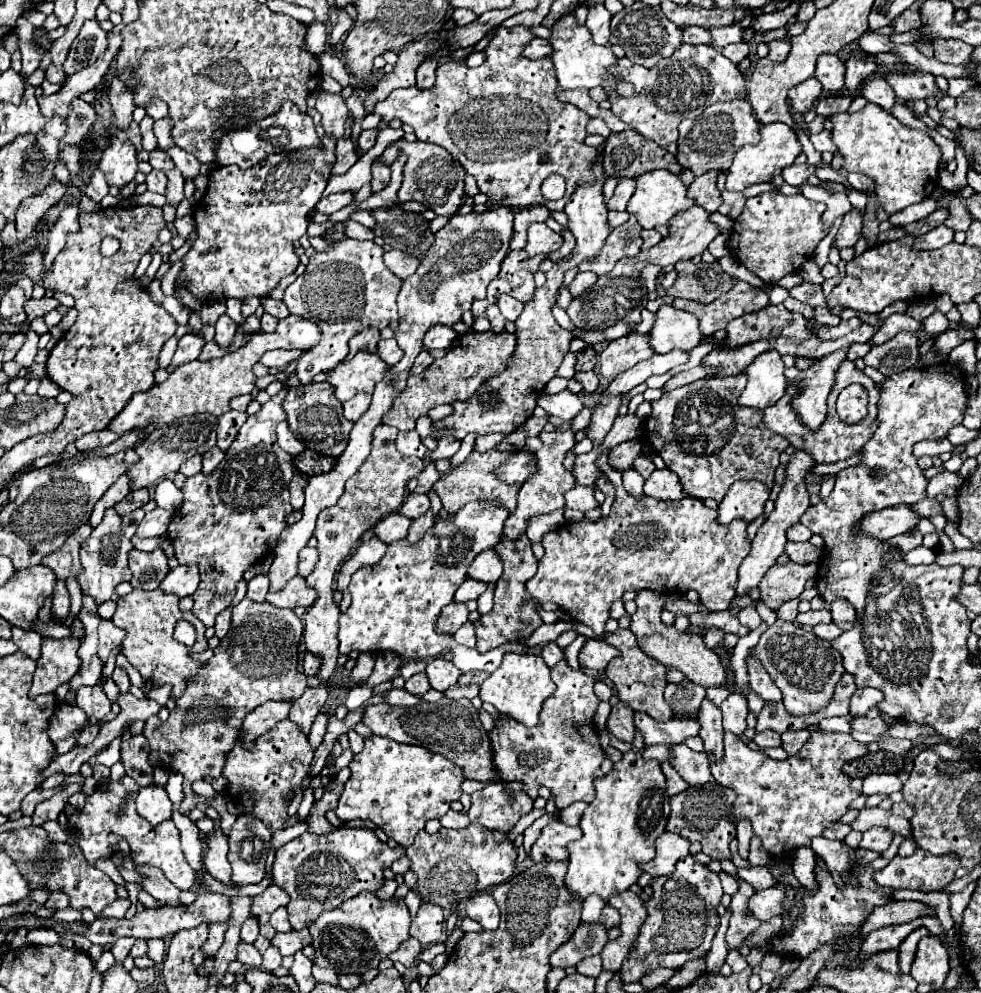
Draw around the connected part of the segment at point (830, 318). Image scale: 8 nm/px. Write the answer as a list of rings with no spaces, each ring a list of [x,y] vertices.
[[[816,308],[814,313],[815,320],[820,324],[836,326],[840,323],[840,317],[832,315],[826,308]]]

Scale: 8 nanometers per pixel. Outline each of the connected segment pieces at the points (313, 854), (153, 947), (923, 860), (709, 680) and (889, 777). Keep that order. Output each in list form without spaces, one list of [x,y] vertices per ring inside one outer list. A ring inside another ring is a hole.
[[[335,830],[331,834],[303,834],[287,844],[283,844],[277,852],[275,852],[275,862],[273,862],[273,882],[283,888],[289,896],[291,902],[287,904],[289,910],[289,922],[293,930],[303,930],[303,926],[311,926],[317,916],[325,910],[333,910],[339,904],[343,904],[345,900],[361,894],[361,892],[377,892],[383,886],[383,872],[385,868],[389,868],[393,864],[393,860],[405,856],[405,848],[397,846],[397,848],[389,848],[385,842],[381,842],[373,830]]]
[[[149,940],[149,954],[147,954],[155,964],[163,962],[165,956],[165,944],[163,940]]]
[[[917,848],[913,856],[895,856],[883,870],[875,870],[875,882],[889,888],[941,890],[953,880],[959,860],[955,856],[933,856]]]
[[[637,590],[637,612],[631,616],[631,630],[635,632],[639,646],[655,660],[659,660],[663,666],[669,668],[677,668],[681,670],[691,682],[703,686],[703,688],[713,688],[713,686],[721,686],[727,688],[727,670],[723,668],[723,662],[719,658],[717,652],[709,650],[703,644],[703,636],[701,634],[693,634],[693,632],[679,632],[677,628],[671,628],[667,624],[661,622],[659,614],[663,610],[663,602],[665,602],[665,594],[655,594],[655,590]]]
[[[871,774],[863,780],[863,796],[893,794],[903,788],[897,774]]]

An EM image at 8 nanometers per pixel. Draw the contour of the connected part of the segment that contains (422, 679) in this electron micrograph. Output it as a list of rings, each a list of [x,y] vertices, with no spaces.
[[[419,672],[419,674],[415,674],[413,678],[409,678],[409,680],[405,682],[405,690],[411,692],[411,694],[415,694],[415,696],[427,694],[429,688],[431,688],[431,686],[429,686],[429,680],[427,680],[427,674],[425,674],[425,672]]]

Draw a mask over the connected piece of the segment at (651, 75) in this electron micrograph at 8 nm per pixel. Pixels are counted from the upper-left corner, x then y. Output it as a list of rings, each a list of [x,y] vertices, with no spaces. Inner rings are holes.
[[[687,44],[677,50],[671,58],[665,58],[655,68],[643,68],[633,64],[629,58],[622,58],[611,68],[613,80],[605,80],[603,88],[607,90],[611,102],[611,112],[621,118],[629,128],[643,134],[647,140],[657,142],[671,154],[677,154],[677,126],[683,118],[699,116],[699,106],[711,106],[717,100],[727,102],[735,98],[745,98],[745,78],[737,70],[737,66],[727,60],[721,50],[713,46],[693,46]],[[617,78],[635,84],[635,94],[631,97],[619,96]]]

